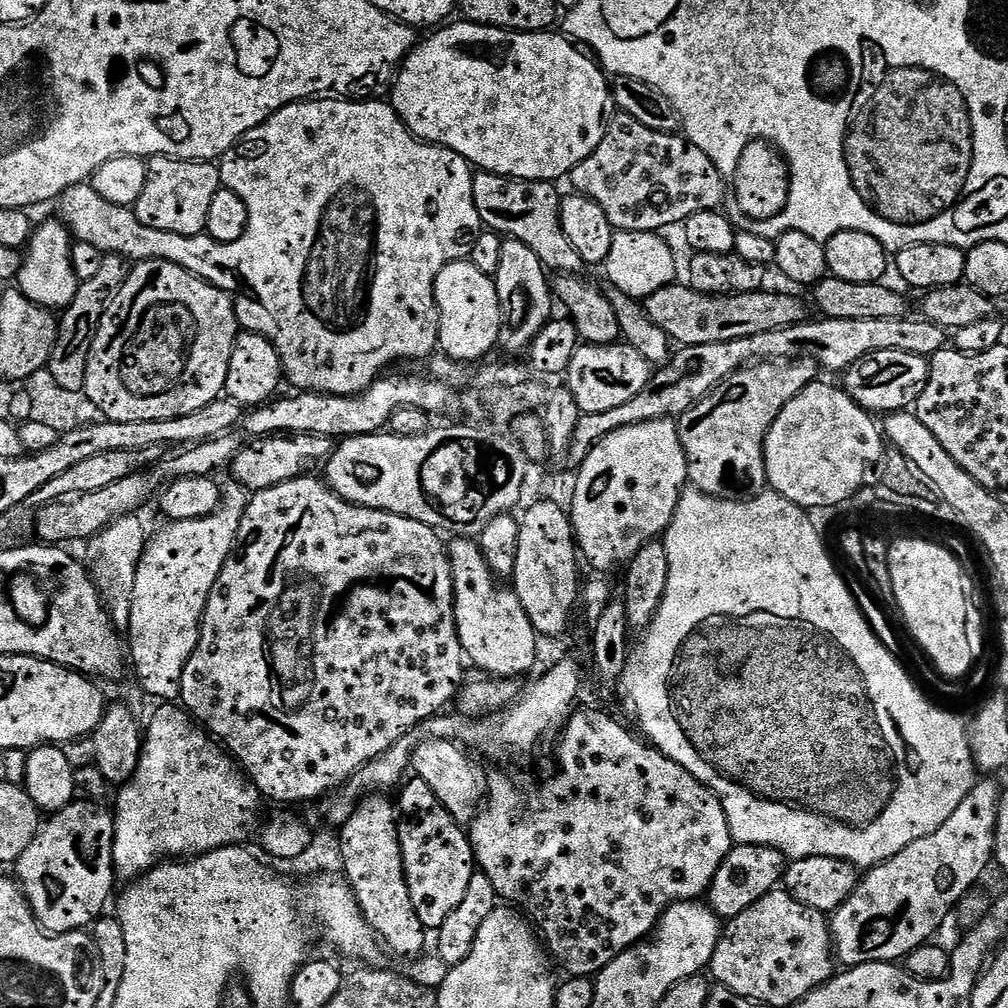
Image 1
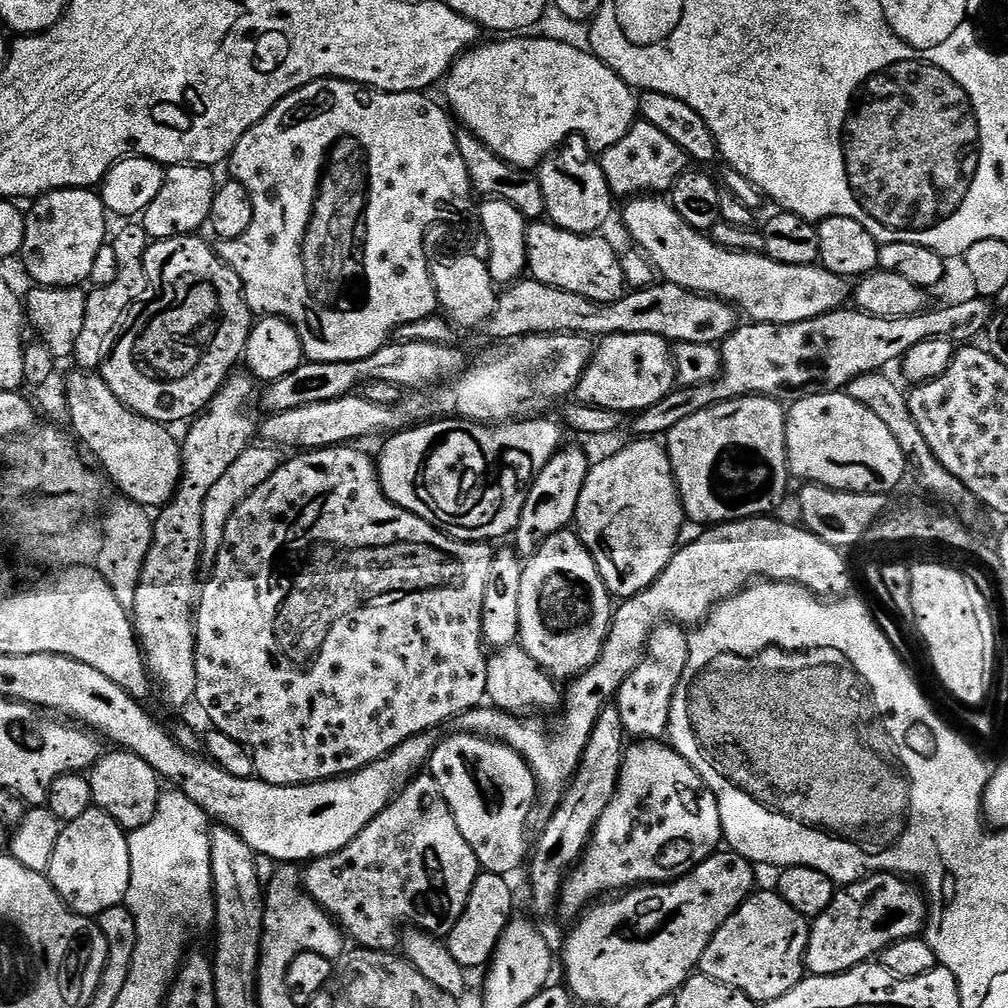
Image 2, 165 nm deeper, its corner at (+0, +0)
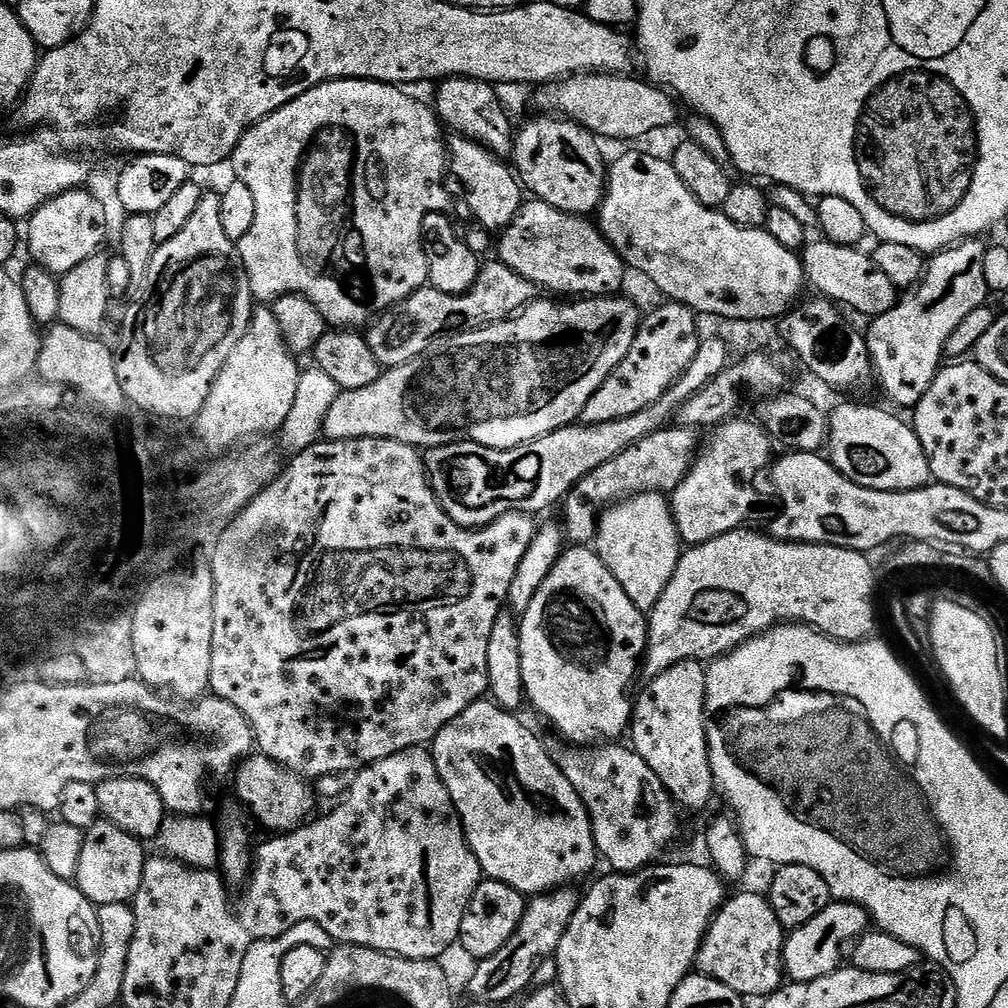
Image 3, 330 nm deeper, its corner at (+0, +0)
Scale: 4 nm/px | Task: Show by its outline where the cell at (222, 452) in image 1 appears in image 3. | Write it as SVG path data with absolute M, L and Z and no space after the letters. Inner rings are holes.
M617 294L613 297L576 298L571 302L564 303L568 304L555 304L552 300L537 298L519 316L513 316L511 320L482 330L457 332L449 335L447 338L441 339L438 346L429 348L410 363L381 371L378 382L370 382L370 386L362 386L362 390L341 391L337 400L330 407L329 413L326 414L323 435L330 440L390 438L412 444L421 450L437 448L443 444L457 444L460 440L469 440L487 448L517 448L520 444L537 440L554 430L577 423L582 414L582 406L586 406L586 402L590 402L590 398L594 398L594 390L598 390L598 386L602 386L602 382L606 382L606 378L610 378L610 374L618 366L618 362L622 362L622 358L626 358L630 346L634 346L634 338L640 328L642 312L639 312L624 297L624 294Z

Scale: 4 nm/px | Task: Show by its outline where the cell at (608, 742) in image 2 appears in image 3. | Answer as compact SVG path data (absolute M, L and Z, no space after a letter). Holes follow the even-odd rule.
M553 890L541 895L531 897L524 905L522 922L518 930L490 958L479 961L475 965L472 977L468 980L468 992L476 1000L481 1000L484 1004L504 1004L507 1000L512 1000L516 995L529 991L532 979L536 976L536 971L540 968L540 963L544 959L555 957L558 946L562 942L562 934L570 926L574 914L578 910L582 899L581 893L576 890Z

